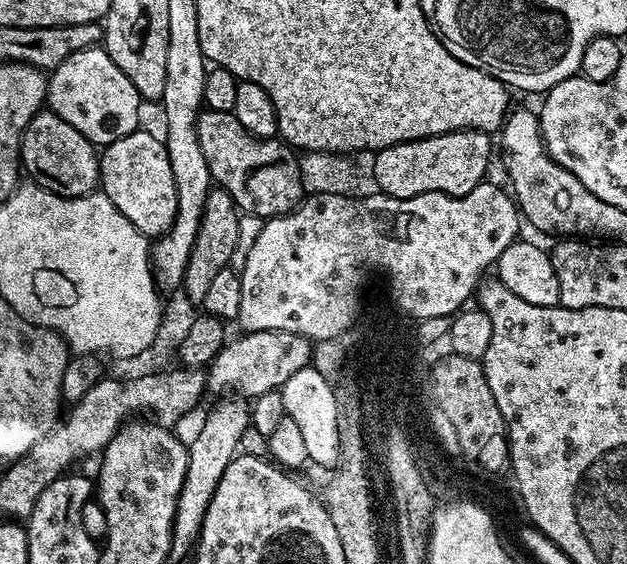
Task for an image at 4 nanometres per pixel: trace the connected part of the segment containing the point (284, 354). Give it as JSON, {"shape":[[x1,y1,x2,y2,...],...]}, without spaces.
{"shape":[[251,331,243,336,227,342,211,363,208,379,213,388,235,389,242,397,266,395,282,389,289,378,311,366,311,340,297,331]]}

